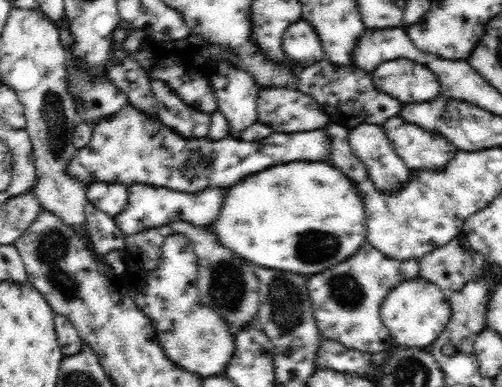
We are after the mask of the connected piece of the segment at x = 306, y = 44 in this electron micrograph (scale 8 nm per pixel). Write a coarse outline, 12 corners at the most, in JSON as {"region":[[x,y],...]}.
{"region":[[302,19],[281,48],[298,68],[326,59],[315,29]]}

